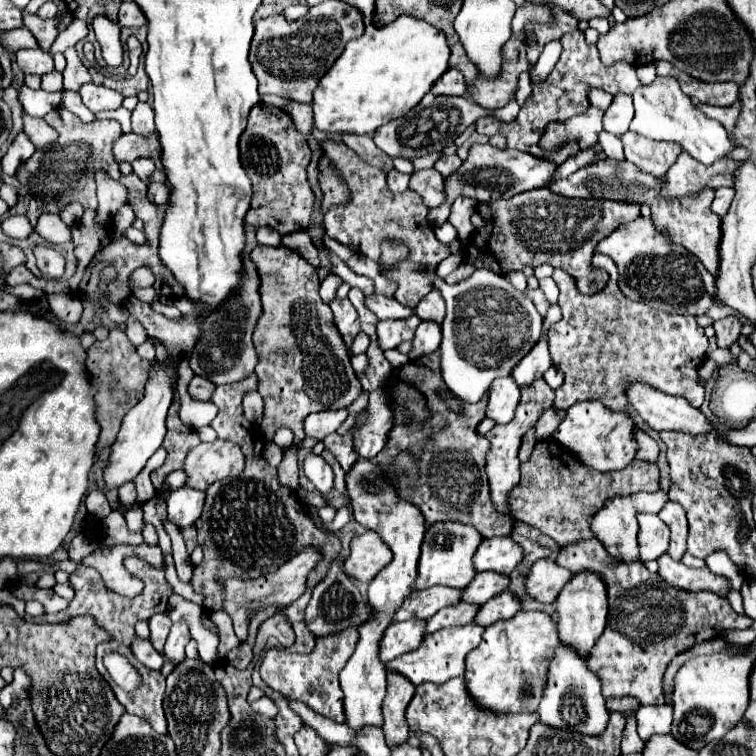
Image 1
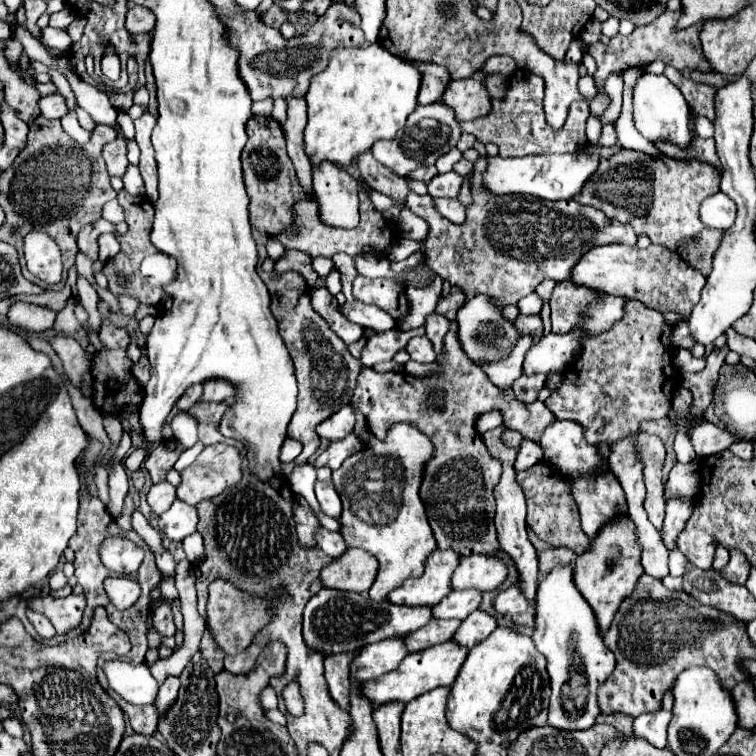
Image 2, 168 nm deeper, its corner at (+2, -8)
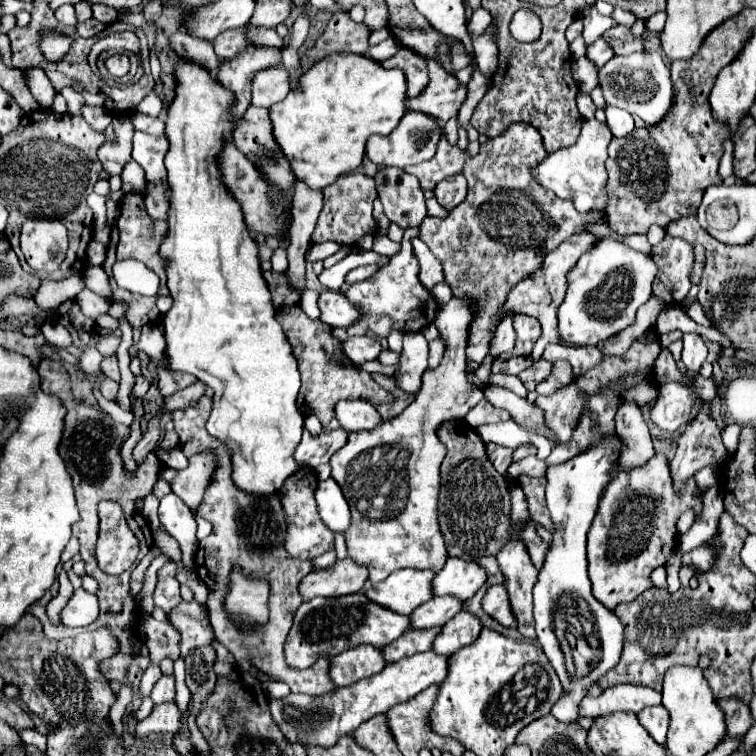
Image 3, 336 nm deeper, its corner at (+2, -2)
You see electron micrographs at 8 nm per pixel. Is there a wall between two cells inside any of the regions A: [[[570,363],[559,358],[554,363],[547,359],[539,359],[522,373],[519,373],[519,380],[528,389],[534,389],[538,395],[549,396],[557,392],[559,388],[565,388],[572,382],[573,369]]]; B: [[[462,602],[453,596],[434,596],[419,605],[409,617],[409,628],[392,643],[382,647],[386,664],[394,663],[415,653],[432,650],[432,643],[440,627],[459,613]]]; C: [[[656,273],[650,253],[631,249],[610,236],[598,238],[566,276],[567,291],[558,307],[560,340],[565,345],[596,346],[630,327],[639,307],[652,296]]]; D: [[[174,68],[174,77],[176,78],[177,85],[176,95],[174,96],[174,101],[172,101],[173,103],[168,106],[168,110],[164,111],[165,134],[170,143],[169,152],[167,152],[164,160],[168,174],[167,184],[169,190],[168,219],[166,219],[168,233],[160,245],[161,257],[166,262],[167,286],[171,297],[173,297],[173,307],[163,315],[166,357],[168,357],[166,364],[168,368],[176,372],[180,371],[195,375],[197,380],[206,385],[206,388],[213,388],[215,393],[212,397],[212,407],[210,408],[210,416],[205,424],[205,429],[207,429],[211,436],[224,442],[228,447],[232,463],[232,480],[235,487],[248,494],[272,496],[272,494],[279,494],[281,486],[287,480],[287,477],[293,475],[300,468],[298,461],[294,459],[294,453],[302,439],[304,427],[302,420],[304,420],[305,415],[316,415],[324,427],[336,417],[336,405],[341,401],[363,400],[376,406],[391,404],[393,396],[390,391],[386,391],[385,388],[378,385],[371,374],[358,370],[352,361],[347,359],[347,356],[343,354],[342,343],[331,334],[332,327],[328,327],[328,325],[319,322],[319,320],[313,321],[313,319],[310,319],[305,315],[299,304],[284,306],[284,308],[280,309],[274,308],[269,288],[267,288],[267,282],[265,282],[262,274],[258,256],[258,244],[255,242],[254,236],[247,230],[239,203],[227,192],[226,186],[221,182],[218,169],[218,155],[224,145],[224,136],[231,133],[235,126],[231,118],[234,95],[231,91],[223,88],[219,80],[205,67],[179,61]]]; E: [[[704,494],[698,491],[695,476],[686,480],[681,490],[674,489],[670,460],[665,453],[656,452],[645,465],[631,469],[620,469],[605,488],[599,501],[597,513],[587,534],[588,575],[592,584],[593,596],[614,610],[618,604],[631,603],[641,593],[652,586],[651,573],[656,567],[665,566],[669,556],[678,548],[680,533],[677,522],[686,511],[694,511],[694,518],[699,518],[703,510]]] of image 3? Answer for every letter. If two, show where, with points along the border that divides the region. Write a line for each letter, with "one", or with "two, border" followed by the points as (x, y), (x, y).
A: two, border (554, 363), (548, 376), (532, 388)
B: two, border (409, 628), (424, 628), (439, 628)
C: one
D: two, border (277, 309), (275, 318), (297, 363), (299, 390), (296, 403), (305, 414)
E: one

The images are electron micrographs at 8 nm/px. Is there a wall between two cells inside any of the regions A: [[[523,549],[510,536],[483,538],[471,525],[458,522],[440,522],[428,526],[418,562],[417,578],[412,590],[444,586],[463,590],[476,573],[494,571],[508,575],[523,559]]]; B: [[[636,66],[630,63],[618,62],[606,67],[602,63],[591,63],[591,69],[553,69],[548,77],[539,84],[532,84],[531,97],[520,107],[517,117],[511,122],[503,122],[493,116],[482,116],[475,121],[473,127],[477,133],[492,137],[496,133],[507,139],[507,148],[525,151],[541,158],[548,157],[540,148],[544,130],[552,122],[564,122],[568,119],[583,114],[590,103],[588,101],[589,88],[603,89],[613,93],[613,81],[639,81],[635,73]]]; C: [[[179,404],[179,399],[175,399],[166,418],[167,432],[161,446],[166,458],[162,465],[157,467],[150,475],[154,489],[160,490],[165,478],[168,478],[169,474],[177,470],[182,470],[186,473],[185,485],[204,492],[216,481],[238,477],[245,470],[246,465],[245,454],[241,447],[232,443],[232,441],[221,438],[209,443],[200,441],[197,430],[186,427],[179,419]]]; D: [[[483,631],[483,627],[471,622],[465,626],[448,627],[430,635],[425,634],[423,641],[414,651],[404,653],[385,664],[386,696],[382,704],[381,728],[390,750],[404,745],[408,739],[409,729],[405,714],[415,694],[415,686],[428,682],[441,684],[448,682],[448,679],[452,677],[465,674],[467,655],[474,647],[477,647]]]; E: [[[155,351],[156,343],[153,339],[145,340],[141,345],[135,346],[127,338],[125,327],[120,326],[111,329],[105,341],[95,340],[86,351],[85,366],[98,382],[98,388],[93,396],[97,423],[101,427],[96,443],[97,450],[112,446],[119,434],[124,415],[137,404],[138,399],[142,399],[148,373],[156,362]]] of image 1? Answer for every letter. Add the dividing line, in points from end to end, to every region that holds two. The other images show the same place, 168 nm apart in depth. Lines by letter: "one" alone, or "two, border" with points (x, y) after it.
A: two, border (483, 538), (471, 557), (471, 564), (476, 572)
B: one
C: two, border (202, 442), (197, 444), (184, 457), (182, 469)
D: two, border (387, 673), (398, 673), (414, 686)
E: two, border (136, 346), (136, 352), (142, 358), (153, 362)

